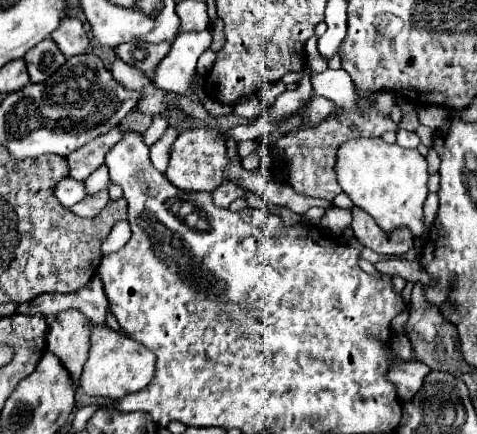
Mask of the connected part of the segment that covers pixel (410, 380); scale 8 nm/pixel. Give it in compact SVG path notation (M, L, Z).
M417 359L413 361L399 361L393 363L389 371L389 381L397 387L399 399L409 401L413 395L425 385L425 375L429 375L429 367L419 363Z

